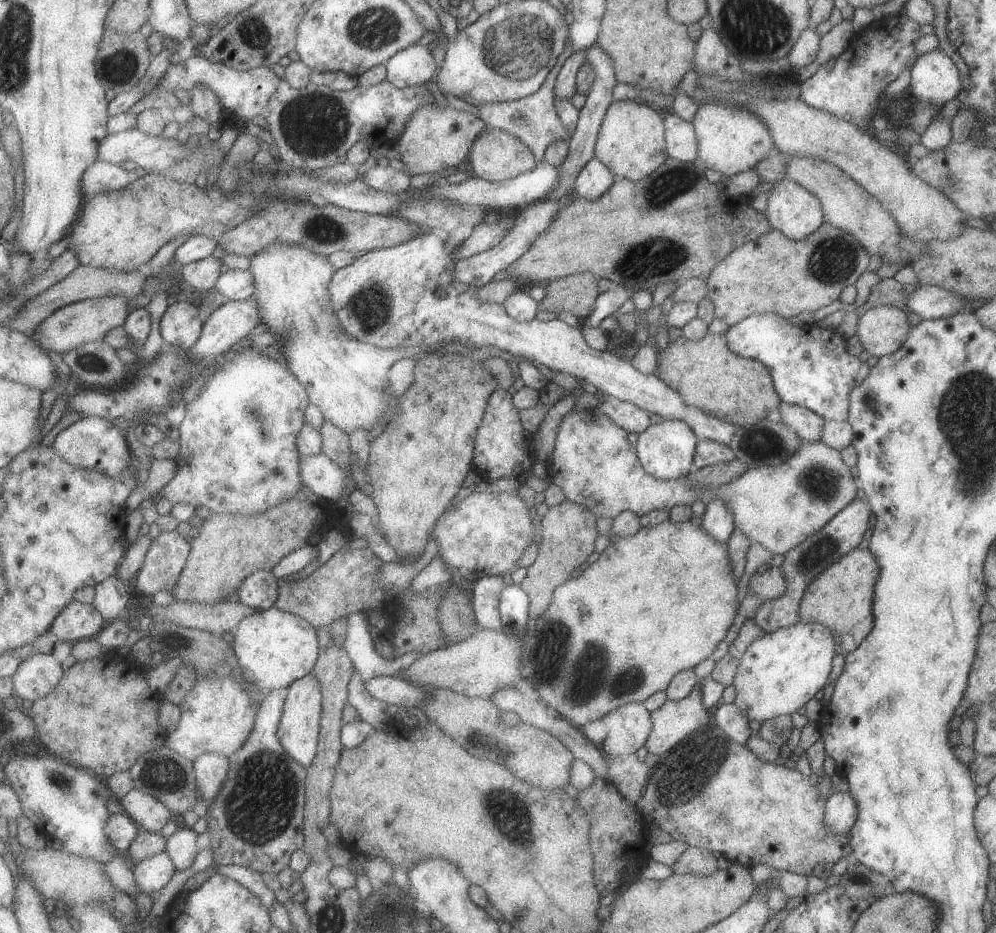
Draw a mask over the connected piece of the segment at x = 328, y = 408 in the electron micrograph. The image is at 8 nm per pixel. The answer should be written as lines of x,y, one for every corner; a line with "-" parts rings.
275,242
263,252
253,256
250,269
255,276
257,286
255,298
259,302
264,326
269,332
279,336
279,346
281,346
279,350
285,356
288,367
308,389
310,401
323,410
326,420
333,422
335,426
339,426
349,434
355,432
357,428
378,434
387,430
389,424
393,424
401,414
402,396
393,398
389,390
391,368
398,360
409,358
412,353
406,350
393,350
393,348
385,350
372,344
365,344
351,338
345,332
341,320
331,308
329,284
337,270
329,260
329,256
315,254
303,246
289,246
289,244

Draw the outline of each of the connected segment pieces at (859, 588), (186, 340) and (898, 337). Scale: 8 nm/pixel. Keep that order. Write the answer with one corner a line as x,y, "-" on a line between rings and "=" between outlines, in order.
857,547
834,561
805,586
805,592
802,592
799,600
799,621
829,628
835,655
845,656
853,652
869,634
873,626
873,586
877,574
879,568
869,549
861,550
=
176,301
167,306
160,322
160,332
163,340
169,345
190,349
195,346
195,343
201,338
204,323
201,318
200,308
189,302
=
875,306
858,317
856,335
865,352
877,358
897,352
911,325
897,307

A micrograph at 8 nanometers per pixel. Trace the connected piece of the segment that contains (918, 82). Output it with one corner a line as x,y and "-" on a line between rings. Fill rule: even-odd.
941,49
921,53
910,70
907,95
911,101
928,102
939,108
962,89
959,71

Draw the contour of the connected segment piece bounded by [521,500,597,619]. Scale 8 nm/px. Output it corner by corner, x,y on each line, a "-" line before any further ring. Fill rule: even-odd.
563,501
549,508
543,517
543,530
539,536
539,553
528,568
527,575
521,582
523,590
530,596
530,614
532,619
539,618
554,601
557,588
570,578
594,551
597,538
595,516
582,504

